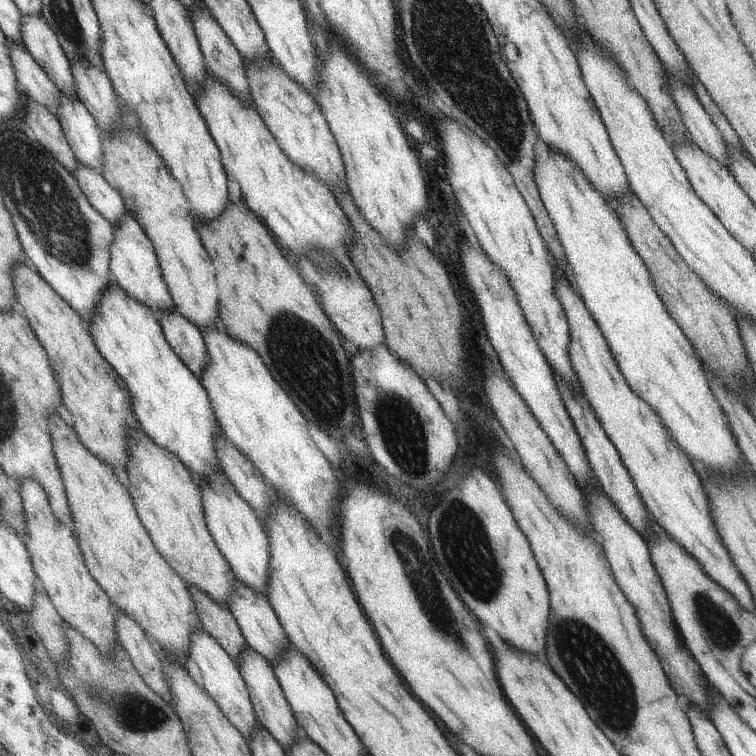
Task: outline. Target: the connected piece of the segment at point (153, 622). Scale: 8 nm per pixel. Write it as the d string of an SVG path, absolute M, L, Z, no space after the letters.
M58 413L48 418L48 426L54 447L58 470L65 488L69 509L72 515L72 530L76 535L79 549L84 557L90 576L110 597L116 611L127 614L147 632L148 637L164 650L175 656L188 653L192 632L199 628L199 618L187 582L169 566L168 561L154 546L149 532L137 515L132 497L124 488L114 469L100 457L94 456L80 442L75 430Z

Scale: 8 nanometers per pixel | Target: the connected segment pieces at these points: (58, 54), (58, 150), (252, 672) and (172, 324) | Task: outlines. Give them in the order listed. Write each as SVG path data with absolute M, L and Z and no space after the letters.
M22 15L20 32L22 32L25 50L46 72L56 89L62 96L78 100L70 62L62 51L56 34L48 26L48 22L41 15Z
M28 99L24 122L32 130L35 140L73 176L73 170L77 167L78 162L70 144L66 141L63 126L60 126L57 116L48 112L48 108Z
M249 647L248 650L240 656L238 666L240 675L248 690L257 722L270 736L272 736L272 738L274 738L274 740L276 740L276 742L279 742L280 746L282 746L285 751L287 751L290 746L294 746L294 744L298 742L302 733L297 726L290 706L284 697L284 692L278 683L278 678L274 673L273 666L264 656L256 654L256 652L250 650Z
M164 311L158 314L165 339L172 350L183 360L183 363L195 374L201 377L208 366L208 350L204 336L186 320L178 311Z

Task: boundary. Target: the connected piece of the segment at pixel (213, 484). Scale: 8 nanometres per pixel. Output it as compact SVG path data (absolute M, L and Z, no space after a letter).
M224 472L210 475L197 484L203 502L207 527L222 556L228 561L236 580L252 587L263 595L267 594L269 579L269 540L262 520L255 510L236 492Z

